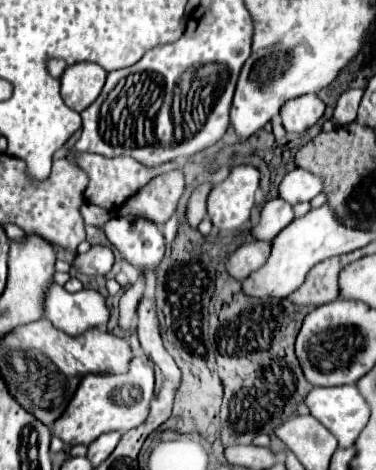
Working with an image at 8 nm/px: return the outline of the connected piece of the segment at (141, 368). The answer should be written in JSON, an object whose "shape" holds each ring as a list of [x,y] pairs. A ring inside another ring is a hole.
{"shape":[[[146,355],[134,357],[130,361],[130,369],[122,375],[86,375],[80,381],[80,387],[76,391],[76,395],[72,397],[68,411],[64,411],[64,415],[54,423],[54,435],[58,435],[64,443],[68,445],[90,445],[98,435],[106,433],[106,431],[128,431],[134,429],[138,425],[142,425],[148,417],[150,411],[150,399],[154,395],[154,367],[152,361]]]}

